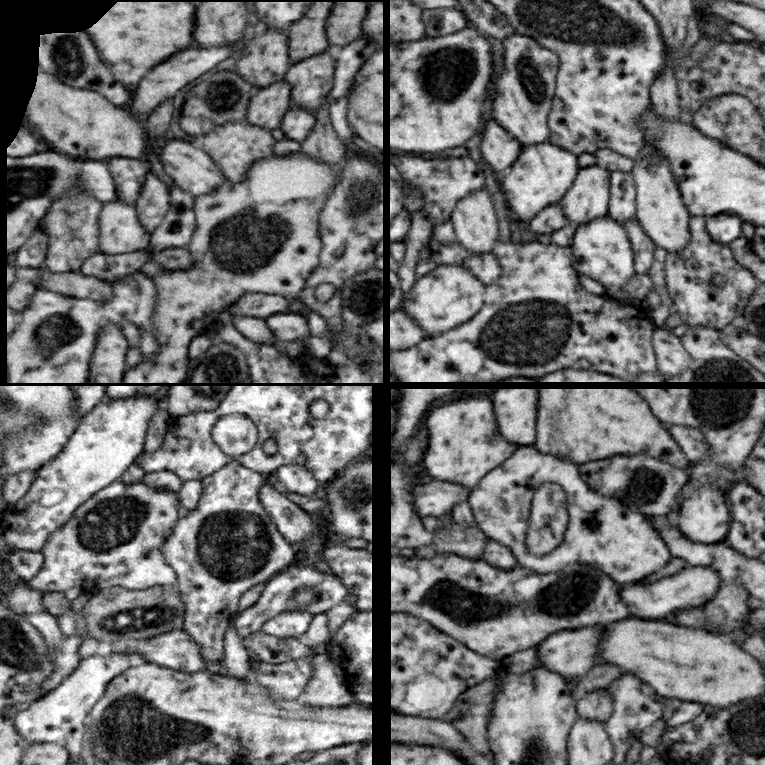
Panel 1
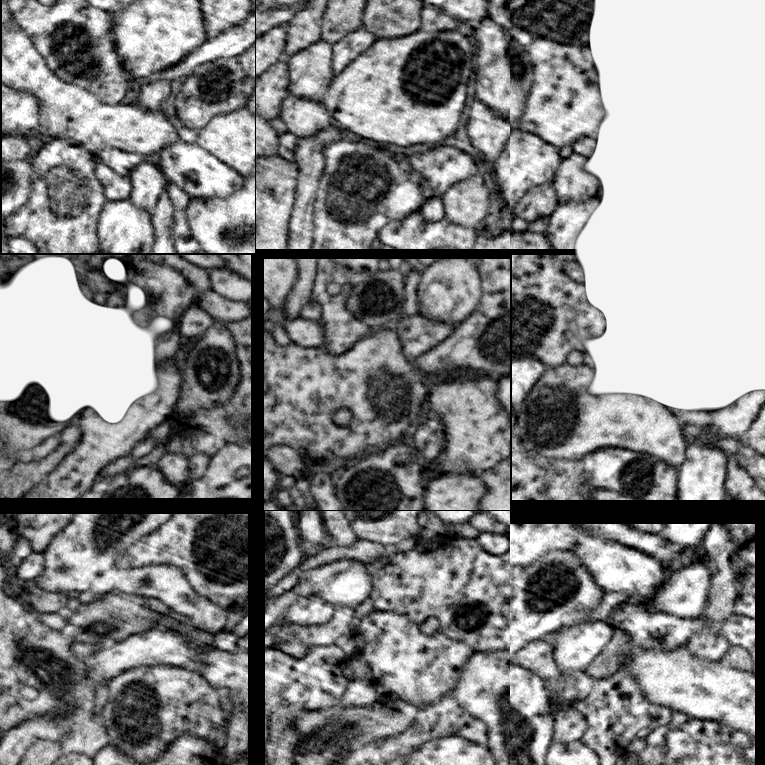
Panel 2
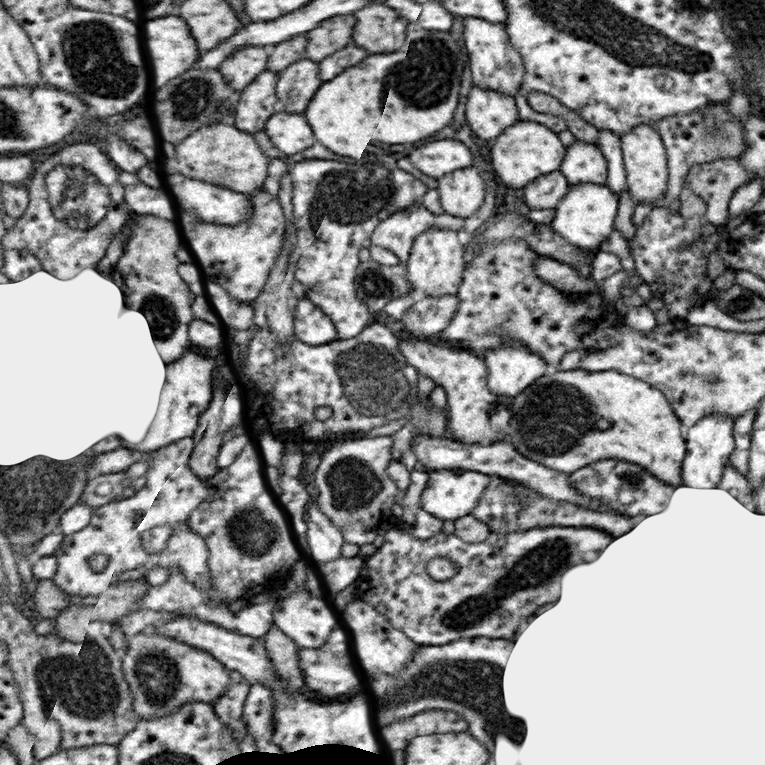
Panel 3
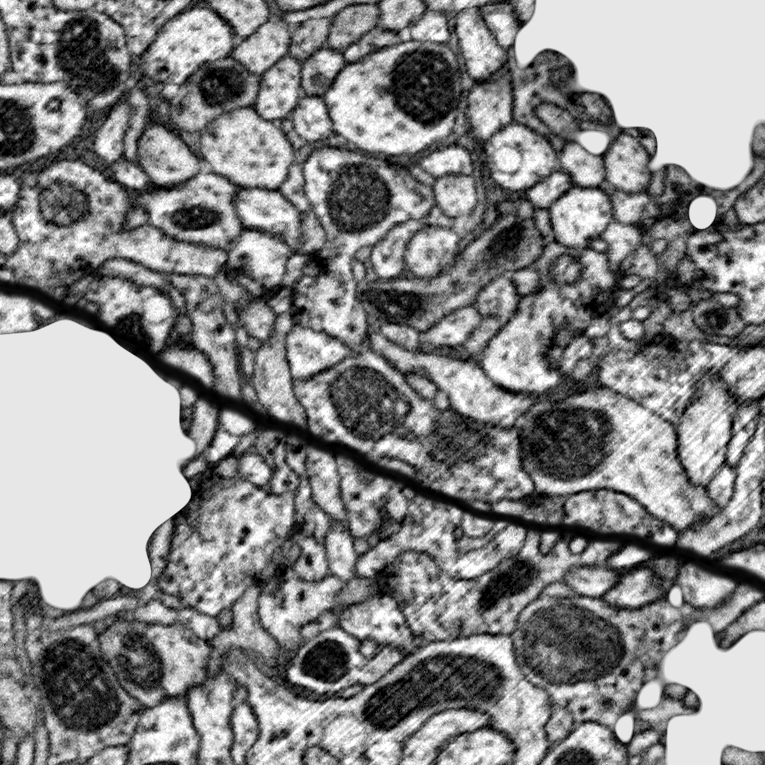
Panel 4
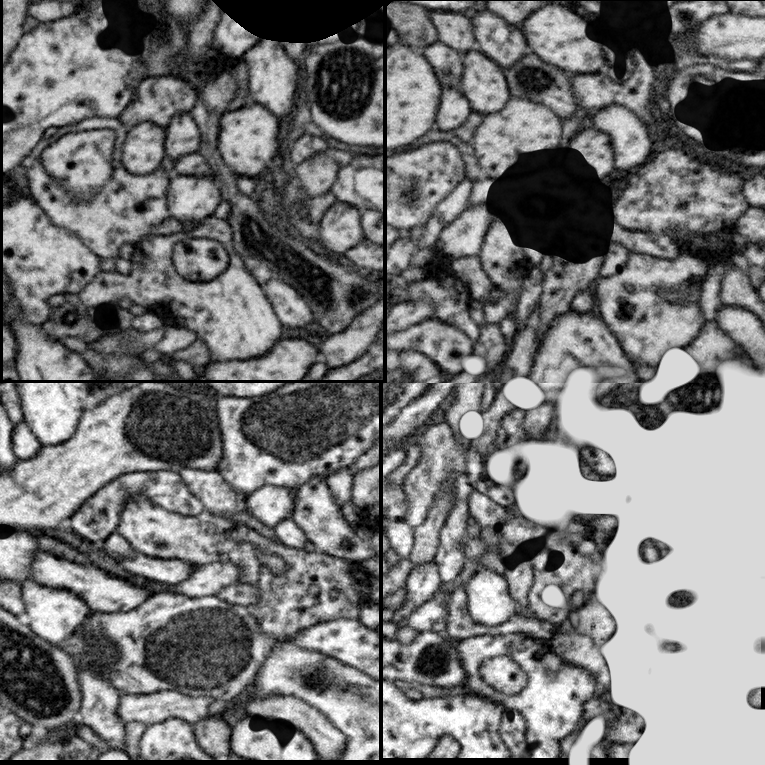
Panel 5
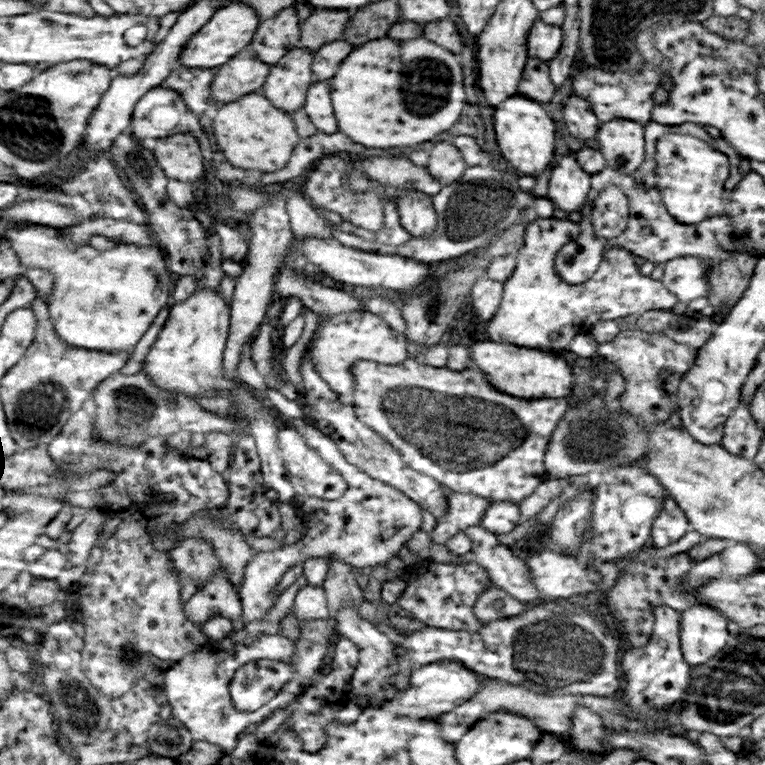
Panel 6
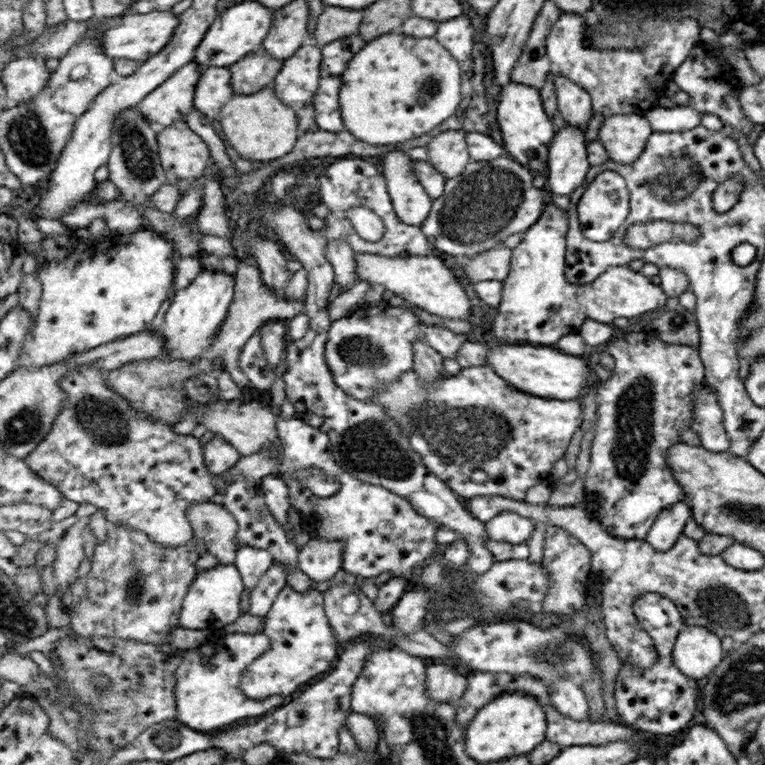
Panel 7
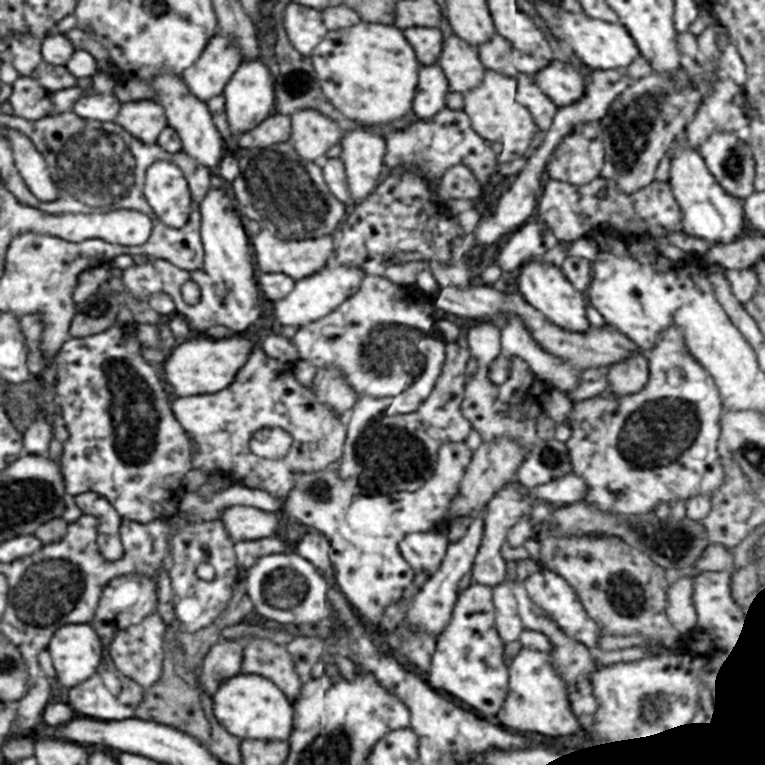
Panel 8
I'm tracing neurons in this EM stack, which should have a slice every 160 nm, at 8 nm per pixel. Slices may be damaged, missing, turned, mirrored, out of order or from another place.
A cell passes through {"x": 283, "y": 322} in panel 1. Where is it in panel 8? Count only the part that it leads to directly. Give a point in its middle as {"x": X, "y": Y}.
{"x": 387, "y": 338}

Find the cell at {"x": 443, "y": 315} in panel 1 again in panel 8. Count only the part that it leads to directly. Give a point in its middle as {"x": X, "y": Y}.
{"x": 362, "y": 151}

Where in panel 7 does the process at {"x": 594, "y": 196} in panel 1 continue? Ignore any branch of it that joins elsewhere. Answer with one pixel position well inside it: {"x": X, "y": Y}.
{"x": 574, "y": 105}

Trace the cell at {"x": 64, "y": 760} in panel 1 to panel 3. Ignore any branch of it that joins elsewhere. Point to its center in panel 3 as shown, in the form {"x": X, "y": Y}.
{"x": 47, "y": 736}

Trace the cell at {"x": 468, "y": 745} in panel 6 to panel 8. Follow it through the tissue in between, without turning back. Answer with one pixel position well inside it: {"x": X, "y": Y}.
{"x": 249, "y": 706}

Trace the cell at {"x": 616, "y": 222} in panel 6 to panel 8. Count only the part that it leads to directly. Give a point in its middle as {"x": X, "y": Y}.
{"x": 167, "y": 191}

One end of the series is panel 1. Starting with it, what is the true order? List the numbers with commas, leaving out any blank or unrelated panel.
1, 2, 3, 4, 5, 6, 7, 8

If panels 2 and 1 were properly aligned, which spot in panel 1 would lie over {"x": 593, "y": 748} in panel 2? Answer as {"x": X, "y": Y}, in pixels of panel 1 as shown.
{"x": 612, "y": 740}

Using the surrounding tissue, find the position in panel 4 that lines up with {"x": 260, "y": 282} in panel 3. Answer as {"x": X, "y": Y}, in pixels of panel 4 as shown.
{"x": 271, "y": 280}

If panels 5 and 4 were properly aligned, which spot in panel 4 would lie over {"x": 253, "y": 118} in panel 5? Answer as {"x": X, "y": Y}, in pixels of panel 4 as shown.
{"x": 513, "y": 124}

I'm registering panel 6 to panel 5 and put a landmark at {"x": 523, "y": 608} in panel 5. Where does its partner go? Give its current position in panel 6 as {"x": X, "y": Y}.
{"x": 237, "y": 616}

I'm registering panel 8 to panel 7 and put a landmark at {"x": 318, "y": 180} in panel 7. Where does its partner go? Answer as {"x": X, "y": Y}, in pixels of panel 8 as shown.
{"x": 449, "y": 170}

